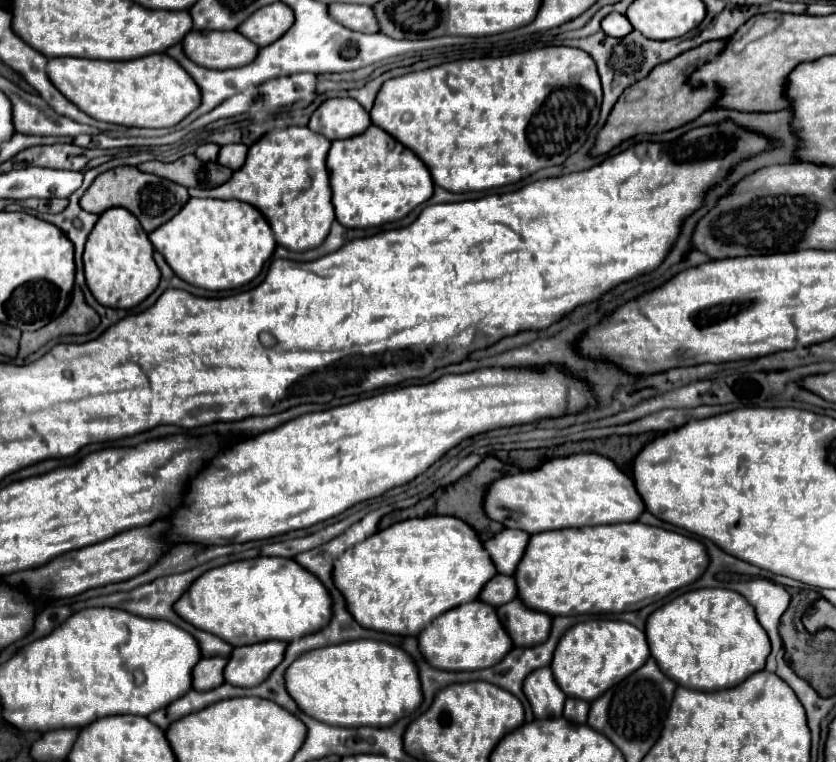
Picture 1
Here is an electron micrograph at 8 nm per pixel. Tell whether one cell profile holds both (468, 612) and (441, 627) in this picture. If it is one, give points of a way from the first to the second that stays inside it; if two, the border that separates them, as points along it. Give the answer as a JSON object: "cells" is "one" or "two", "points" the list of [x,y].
{"cells":"one","points":[[464,630]]}

